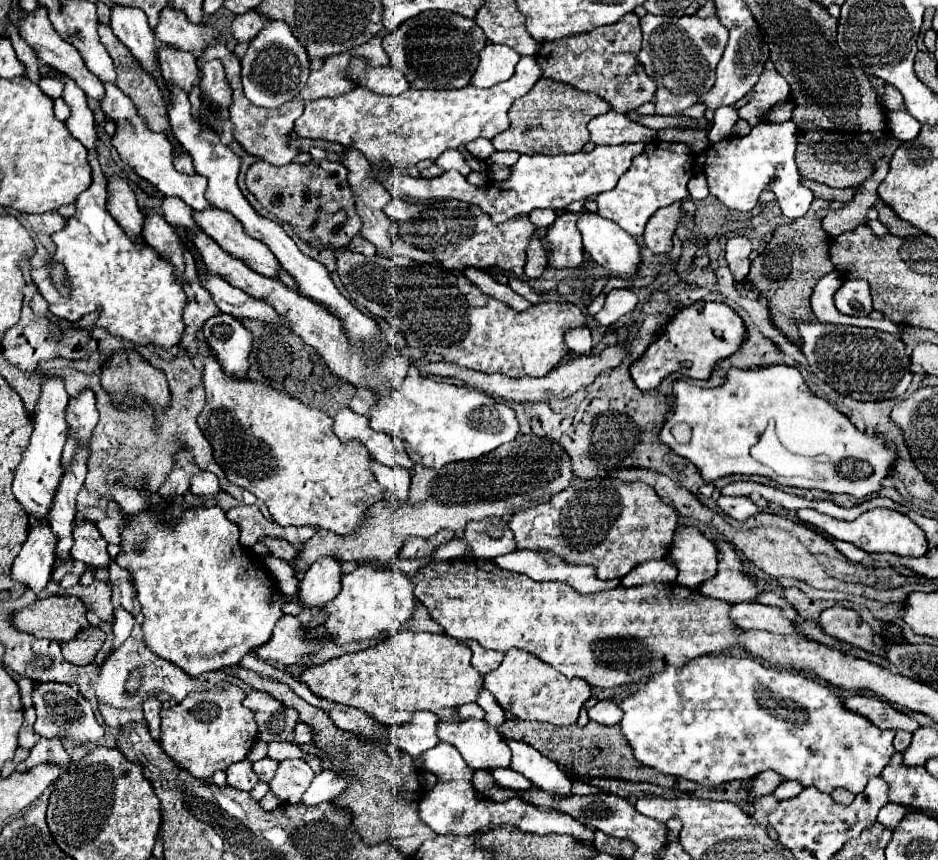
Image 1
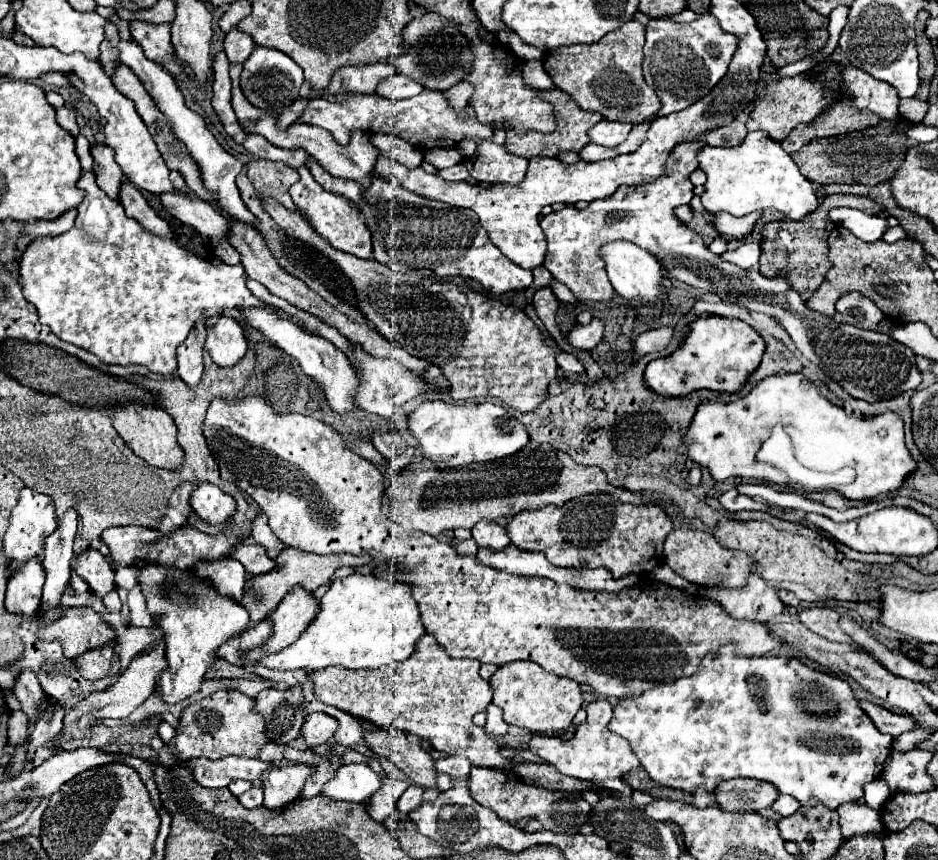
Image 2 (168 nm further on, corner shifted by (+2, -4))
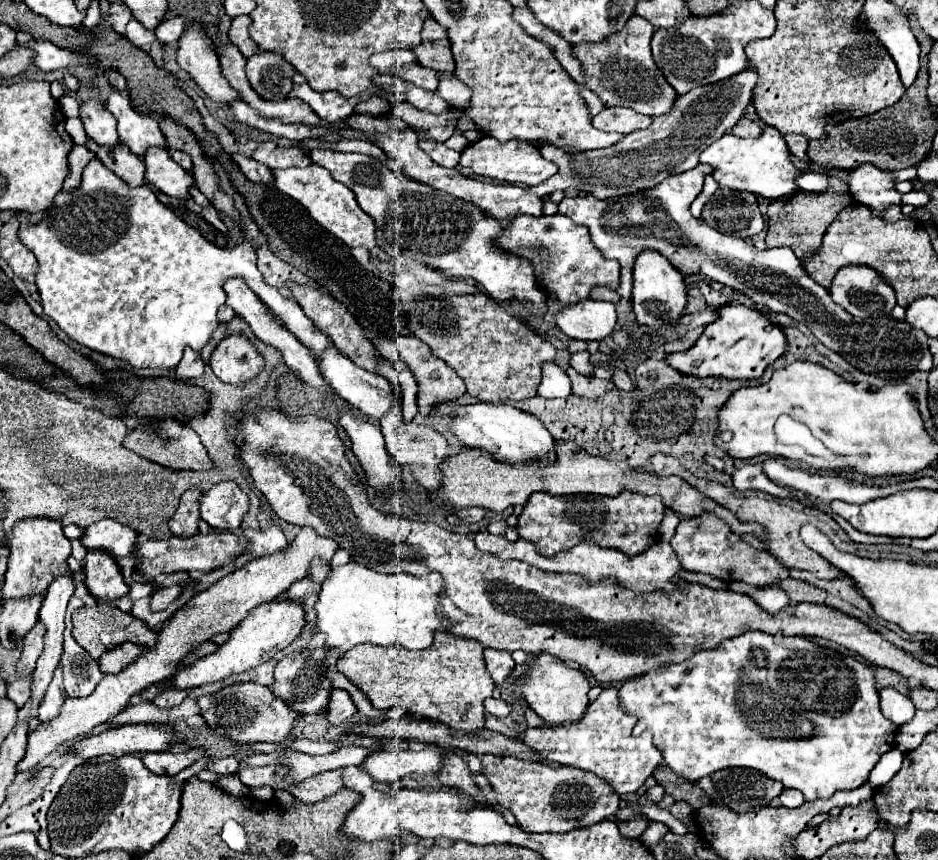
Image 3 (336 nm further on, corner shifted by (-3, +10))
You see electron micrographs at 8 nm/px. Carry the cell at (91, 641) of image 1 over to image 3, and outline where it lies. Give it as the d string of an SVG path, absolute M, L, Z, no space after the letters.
M124 642L124 644L118 644L116 648L110 648L108 652L104 652L98 658L98 664L104 674L116 674L124 666L128 666L132 660L136 660L140 654L142 654L142 648L138 644Z

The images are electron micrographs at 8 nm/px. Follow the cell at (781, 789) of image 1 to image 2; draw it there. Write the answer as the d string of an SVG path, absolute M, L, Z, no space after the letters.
M781 794L781 796L773 802L773 810L775 810L777 814L781 814L781 816L795 814L797 808L799 808L799 802L797 802L795 798L791 798L791 796L783 796L783 794Z

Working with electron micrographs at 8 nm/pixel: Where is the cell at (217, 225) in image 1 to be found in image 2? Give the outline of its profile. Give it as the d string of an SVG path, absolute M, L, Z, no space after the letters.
M163 192L161 204L167 208L171 216L181 220L183 224L193 226L207 238L219 236L225 238L229 232L229 222L223 218L209 202L197 198L195 194L179 194L179 192Z

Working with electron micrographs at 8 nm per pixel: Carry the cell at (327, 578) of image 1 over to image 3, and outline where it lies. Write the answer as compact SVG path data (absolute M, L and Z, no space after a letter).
M278 596L278 600L264 602L258 608L254 608L254 612L250 612L250 616L246 620L242 620L242 624L238 624L238 628L234 628L234 632L230 634L228 642L222 644L218 648L218 652L206 656L204 660L198 660L196 664L180 668L168 680L168 684L176 686L176 688L196 688L196 686L202 686L202 684L210 684L210 682L222 680L222 678L226 678L230 674L238 674L238 672L250 670L250 668L270 660L276 652L280 652L286 646L290 646L292 640L302 632L304 624L306 624L304 608L302 608L300 602L288 600L284 596Z

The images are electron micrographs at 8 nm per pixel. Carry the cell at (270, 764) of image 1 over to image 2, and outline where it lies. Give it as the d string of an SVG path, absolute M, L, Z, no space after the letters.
M229 756L223 760L189 760L181 766L189 768L195 780L207 788L225 788L231 780L243 778L249 780L253 786L261 788L261 772L267 770L271 764L259 758L245 758L245 756Z

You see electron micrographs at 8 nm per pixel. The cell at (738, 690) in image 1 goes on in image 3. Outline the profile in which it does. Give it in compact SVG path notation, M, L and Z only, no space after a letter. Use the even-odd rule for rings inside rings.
M744 632L714 650L696 652L686 662L624 682L618 698L620 706L638 718L632 736L648 730L664 762L680 778L696 782L716 770L744 766L782 782L784 788L802 790L806 800L830 798L836 790L866 784L880 756L894 748L898 730L878 708L874 672L852 656L822 648L804 636ZM754 728L808 728L808 738L762 738Z

